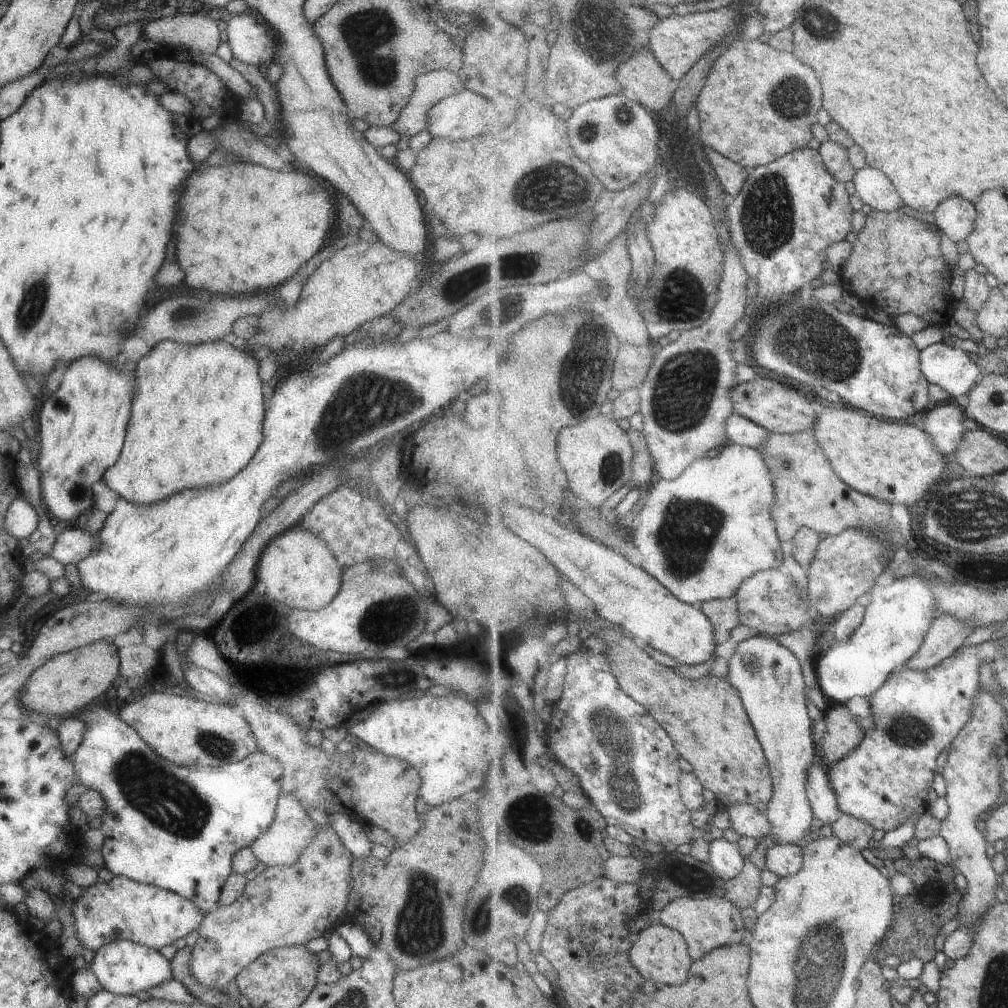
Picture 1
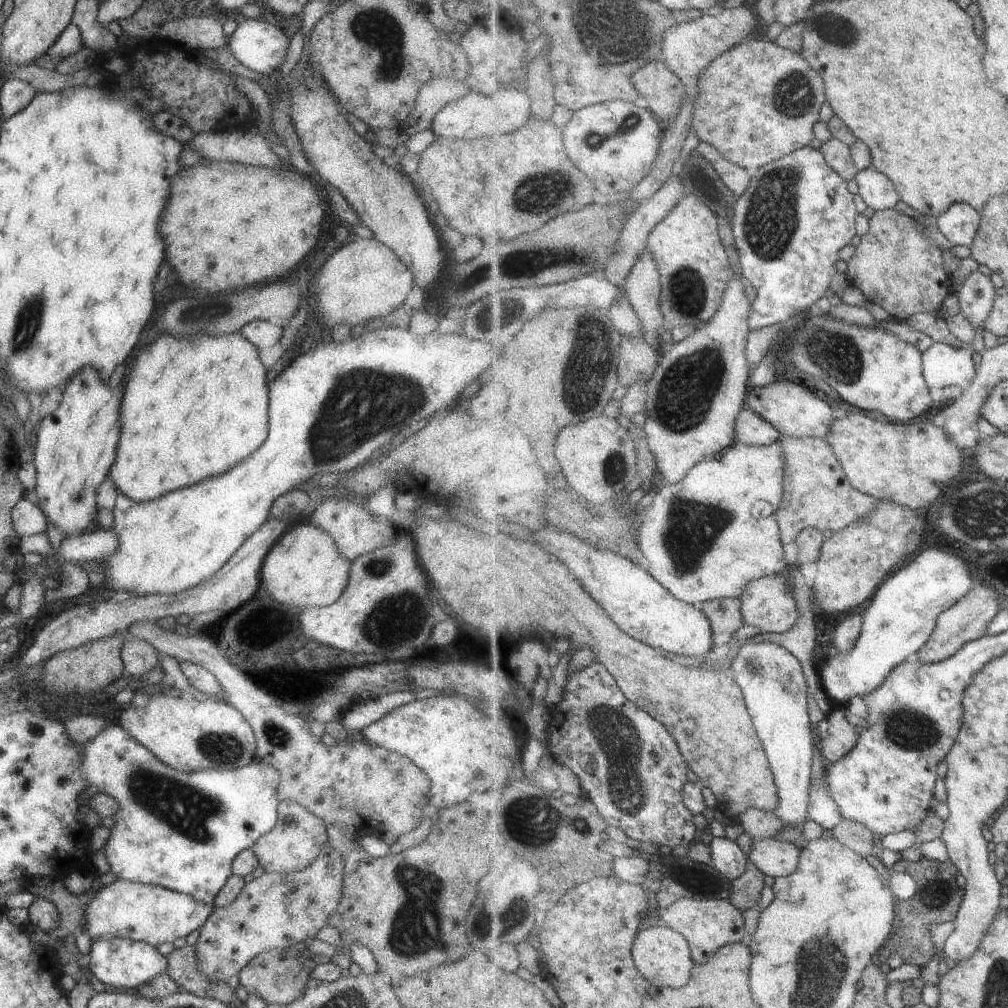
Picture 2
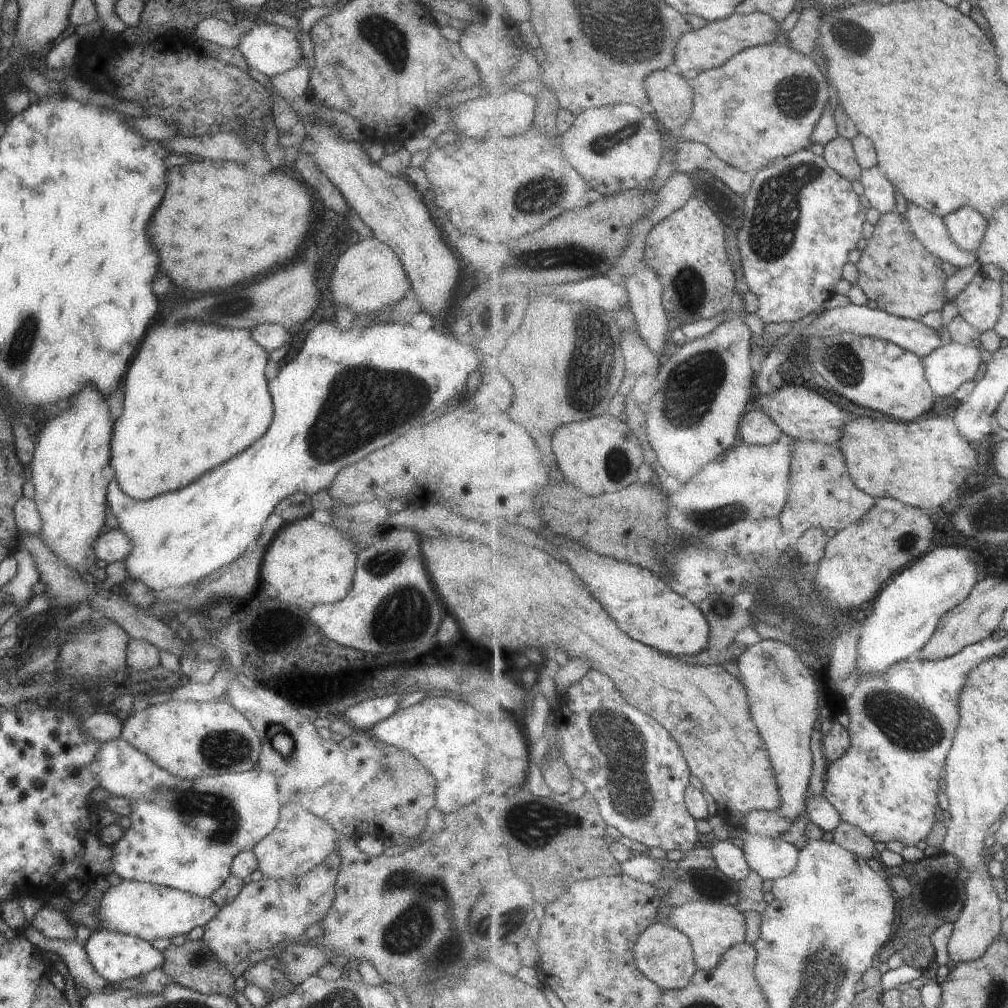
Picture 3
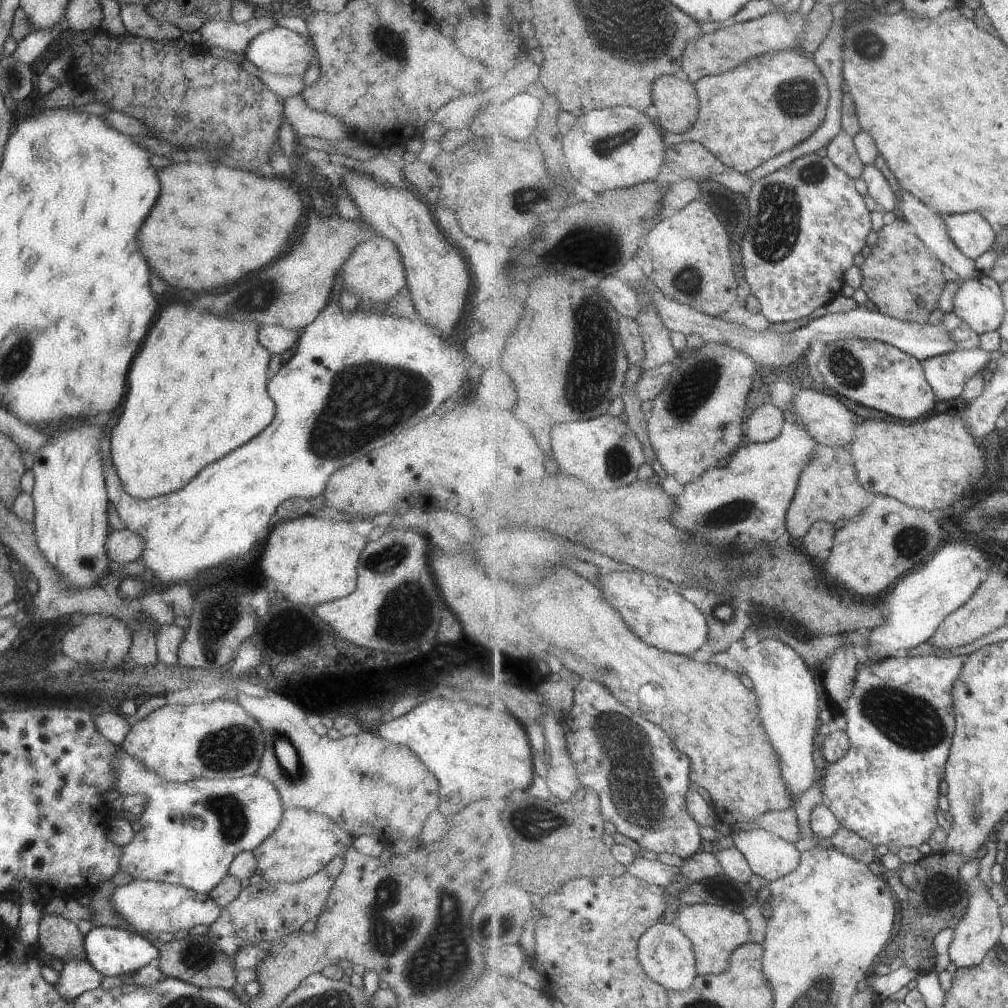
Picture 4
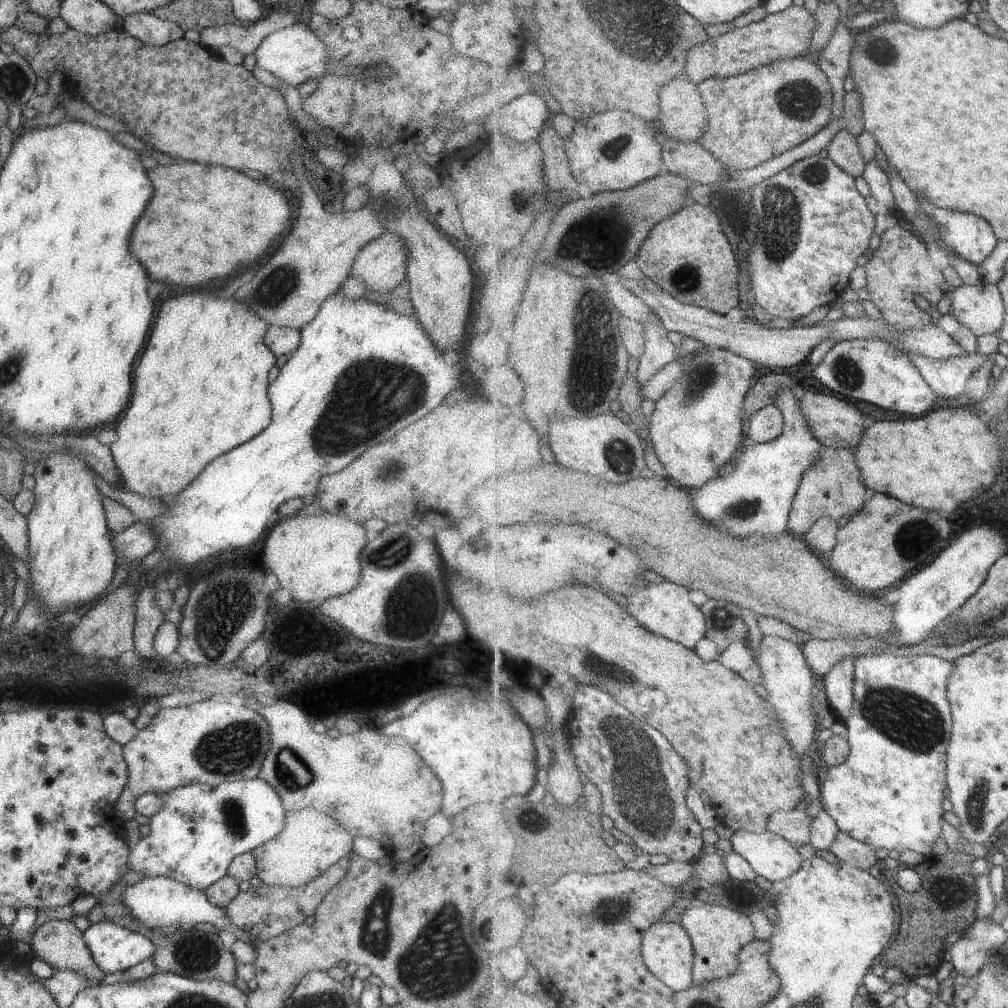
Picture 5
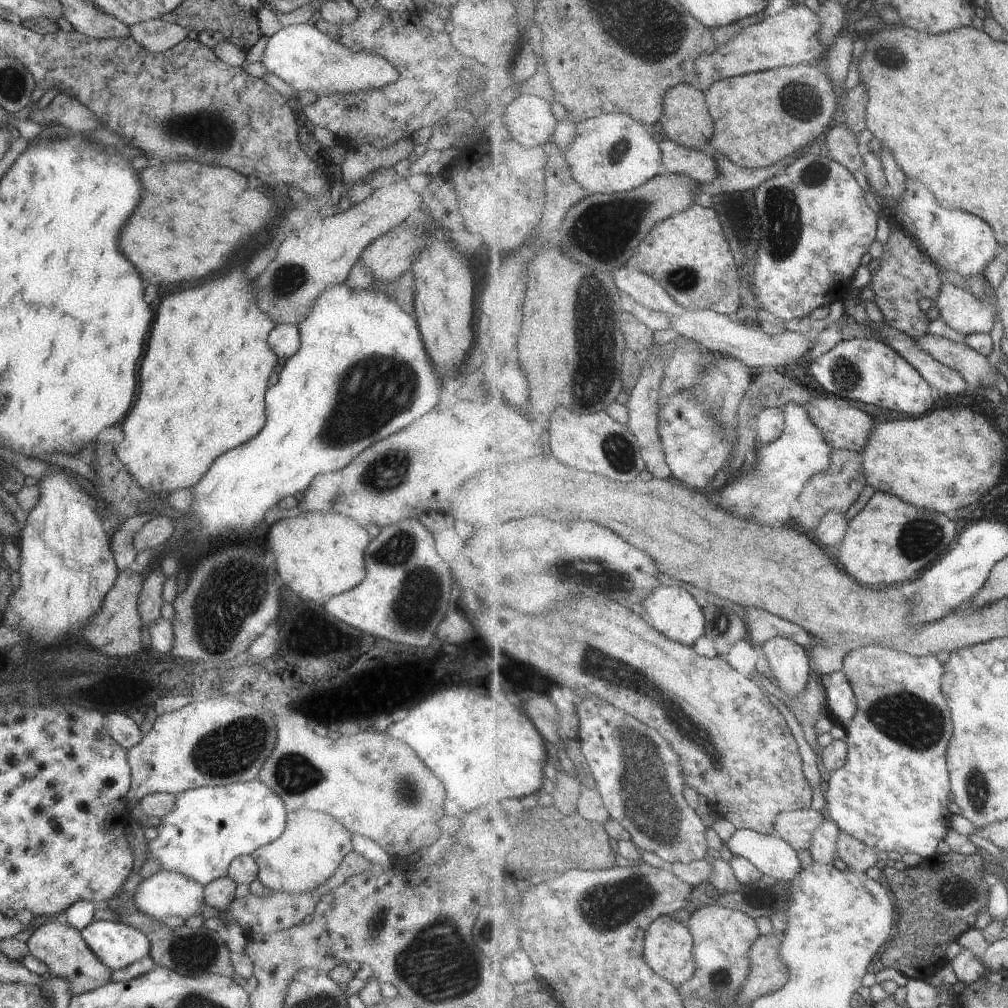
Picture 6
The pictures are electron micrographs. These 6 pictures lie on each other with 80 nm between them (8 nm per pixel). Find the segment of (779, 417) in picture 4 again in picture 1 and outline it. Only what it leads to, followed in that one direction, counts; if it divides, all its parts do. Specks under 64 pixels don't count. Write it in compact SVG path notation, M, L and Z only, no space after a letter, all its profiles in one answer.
M735 411L726 425L729 443L743 444L748 447L758 448L765 446L773 434L761 423L747 418L739 411Z

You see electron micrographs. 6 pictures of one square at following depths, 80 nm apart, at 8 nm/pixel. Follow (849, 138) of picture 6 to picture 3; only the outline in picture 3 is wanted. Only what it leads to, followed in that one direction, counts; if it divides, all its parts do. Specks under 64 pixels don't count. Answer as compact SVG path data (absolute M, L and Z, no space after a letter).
M837 137L829 141L824 147L823 157L841 176L850 181L860 180L862 166L856 157L854 144L848 138Z

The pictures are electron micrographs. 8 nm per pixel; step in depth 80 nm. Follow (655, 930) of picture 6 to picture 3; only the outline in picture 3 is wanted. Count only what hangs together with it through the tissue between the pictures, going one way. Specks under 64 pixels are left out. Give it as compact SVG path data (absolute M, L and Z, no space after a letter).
M654 923L636 944L636 963L655 984L664 989L683 990L692 983L693 977L699 970L696 965L692 940L671 924Z

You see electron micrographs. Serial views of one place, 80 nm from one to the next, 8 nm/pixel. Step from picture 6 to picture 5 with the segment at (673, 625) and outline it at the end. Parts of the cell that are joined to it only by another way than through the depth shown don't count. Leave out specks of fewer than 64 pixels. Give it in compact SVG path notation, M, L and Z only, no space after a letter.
M667 580L659 584L650 583L642 586L643 588L636 589L633 596L629 598L631 602L629 612L633 612L632 615L637 616L637 620L641 620L640 623L645 625L645 628L669 640L681 642L687 648L695 648L697 642L705 638L708 631L708 620L705 613L693 604L689 598L689 590L685 586Z

